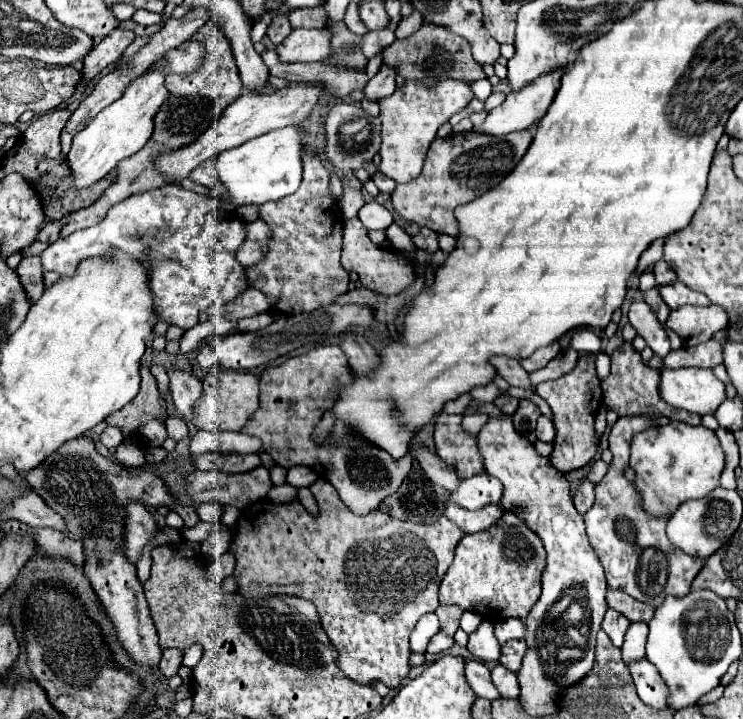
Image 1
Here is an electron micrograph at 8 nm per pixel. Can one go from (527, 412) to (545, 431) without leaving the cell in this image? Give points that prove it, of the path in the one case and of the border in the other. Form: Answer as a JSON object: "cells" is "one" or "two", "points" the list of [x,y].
{"cells":"two","points":[[537,440],[535,429],[537,426],[538,418],[541,416],[541,414]]}

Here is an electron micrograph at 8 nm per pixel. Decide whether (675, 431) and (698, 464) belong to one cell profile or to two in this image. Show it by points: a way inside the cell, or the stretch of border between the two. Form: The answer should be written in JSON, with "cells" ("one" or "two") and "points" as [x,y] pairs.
{"cells":"one","points":[[682,450]]}

